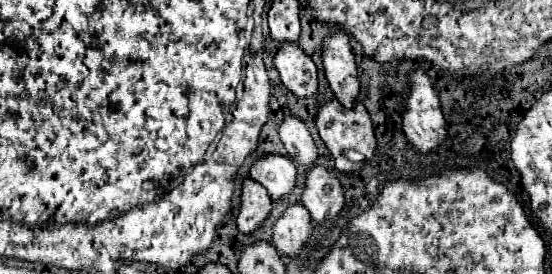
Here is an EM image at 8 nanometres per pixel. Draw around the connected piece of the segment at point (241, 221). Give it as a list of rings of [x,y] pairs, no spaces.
[[[245,178],[241,188],[241,210],[237,216],[239,230],[245,234],[253,232],[255,228],[261,226],[261,222],[269,216],[269,212],[271,212],[271,198],[267,190],[259,182]]]

